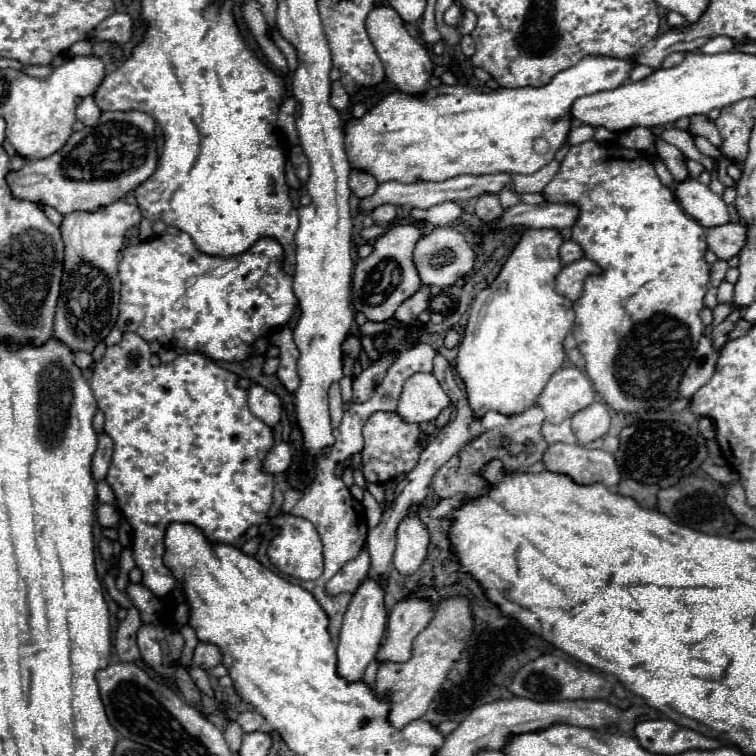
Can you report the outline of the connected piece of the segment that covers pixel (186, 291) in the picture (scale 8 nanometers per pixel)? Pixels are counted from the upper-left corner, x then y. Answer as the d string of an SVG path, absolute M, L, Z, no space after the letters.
M164 233L126 247L122 251L118 275L122 287L116 327L122 333L138 333L144 341L158 341L160 345L172 349L198 351L214 361L242 361L252 351L252 343L268 331L286 325L296 307L292 277L282 271L282 247L274 239L260 239L246 253L222 258L196 251L190 235L186 233Z

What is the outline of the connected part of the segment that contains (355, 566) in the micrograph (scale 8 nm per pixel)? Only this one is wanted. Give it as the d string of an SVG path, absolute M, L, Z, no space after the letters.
M366 549L360 551L360 555L352 561L348 561L328 583L326 583L326 593L330 597L338 593L354 593L362 581L366 579L366 573L370 569L370 553Z

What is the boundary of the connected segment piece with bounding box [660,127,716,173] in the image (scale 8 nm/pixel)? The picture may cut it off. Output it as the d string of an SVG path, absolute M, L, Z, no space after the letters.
M670 127L670 129L662 131L662 133L660 133L660 137L662 137L666 143L670 143L670 145L678 147L678 149L688 157L688 159L694 159L694 161L702 163L706 171L710 171L710 173L712 173L712 171L716 169L714 159L710 159L710 157L702 155L702 153L696 149L696 145L694 145L694 137L692 137L688 131L682 131L682 129Z

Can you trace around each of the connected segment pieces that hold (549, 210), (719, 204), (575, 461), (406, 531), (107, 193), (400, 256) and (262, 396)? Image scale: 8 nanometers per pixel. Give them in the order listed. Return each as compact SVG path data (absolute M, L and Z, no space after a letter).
M542 201L538 205L526 205L518 203L504 211L500 219L500 227L510 225L522 225L532 229L564 229L572 227L578 219L578 207L570 203L550 203Z
M688 177L686 181L676 181L674 193L682 209L702 227L716 227L728 223L730 217L722 197L712 193L708 185L702 185L698 179Z
M554 443L544 453L544 463L548 471L570 475L580 485L602 483L608 489L616 489L620 481L614 457L602 449Z
M410 513L402 525L398 525L396 533L396 553L394 567L402 575L412 575L426 557L428 541L418 541L418 513Z
M104 111L100 117L100 125L84 127L70 135L66 145L46 159L30 159L24 163L20 171L10 171L6 175L8 187L14 199L32 201L38 205L50 205L58 213L74 213L78 209L102 209L102 205L110 205L114 201L124 199L130 191L134 191L142 181L146 181L156 165L158 165L158 149L156 149L156 121L142 111Z
M398 223L392 229L388 229L382 237L378 237L378 241L374 243L374 251L366 257L360 259L360 263L354 267L354 279L352 279L352 305L362 311L370 321L386 321L394 315L394 311L398 309L398 305L410 297L412 293L416 293L422 285L418 271L414 269L414 245L418 243L418 239L422 237L422 229L414 223Z
M252 385L248 389L248 407L270 427L280 421L280 399L260 385Z

